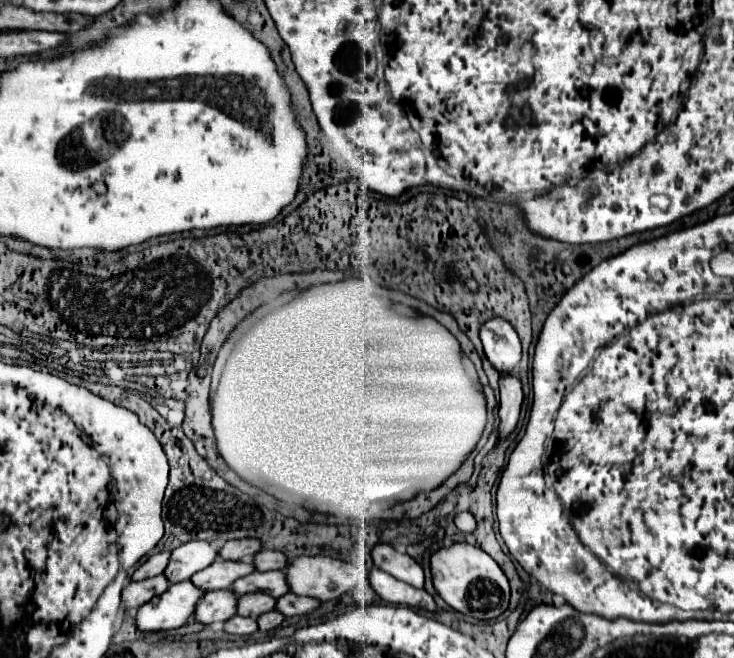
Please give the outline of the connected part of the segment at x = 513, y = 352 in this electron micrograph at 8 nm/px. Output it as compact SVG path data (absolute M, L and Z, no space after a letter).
M496 315L490 317L486 323L482 323L480 339L488 361L500 373L516 371L516 365L520 361L520 339L506 319Z

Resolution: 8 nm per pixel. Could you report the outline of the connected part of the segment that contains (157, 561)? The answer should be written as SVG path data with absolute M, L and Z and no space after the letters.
M164 551L164 553L158 553L158 555L152 555L144 565L140 565L134 573L132 573L132 581L142 581L142 579L148 579L148 577L156 577L164 571L164 567L168 565L168 557L170 553Z

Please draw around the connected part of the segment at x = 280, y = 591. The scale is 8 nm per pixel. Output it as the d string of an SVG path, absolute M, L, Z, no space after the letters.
M266 571L266 573L250 573L246 577L240 577L232 583L232 591L240 595L244 593L254 593L254 591L262 591L272 595L274 599L282 597L284 593L288 593L286 587L286 579L284 579L284 571Z

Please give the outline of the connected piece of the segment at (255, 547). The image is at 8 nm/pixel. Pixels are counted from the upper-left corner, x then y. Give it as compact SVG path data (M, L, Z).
M240 539L240 541L224 543L224 547L218 551L218 555L224 561L240 561L240 559L246 561L258 551L260 551L260 541L256 541L256 539Z

